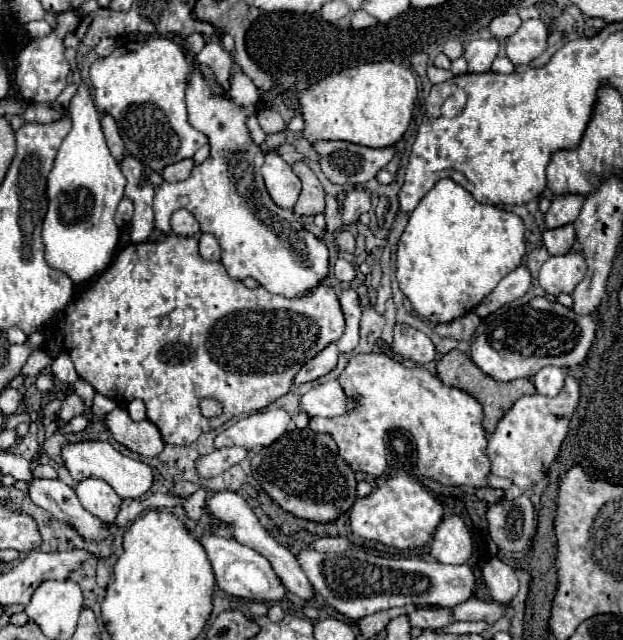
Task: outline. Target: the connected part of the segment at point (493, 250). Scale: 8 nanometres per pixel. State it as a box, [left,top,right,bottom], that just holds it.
[395,179,525,325]

